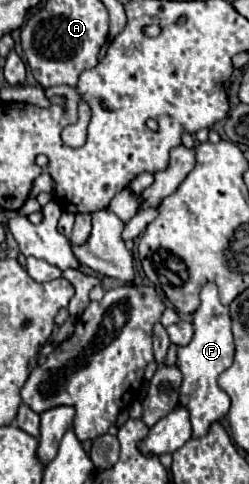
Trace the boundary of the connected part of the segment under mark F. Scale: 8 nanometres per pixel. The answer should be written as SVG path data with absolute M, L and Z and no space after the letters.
M207 282L201 288L201 304L195 310L195 336L189 346L177 348L177 366L183 372L183 384L179 388L179 404L183 404L191 414L193 436L199 438L207 434L209 426L221 418L225 418L229 410L229 396L217 386L217 378L223 370L233 364L233 334L231 334L231 318L229 308L219 302L217 284Z

